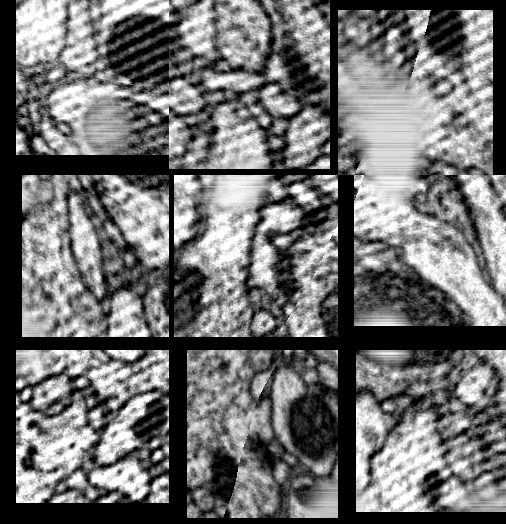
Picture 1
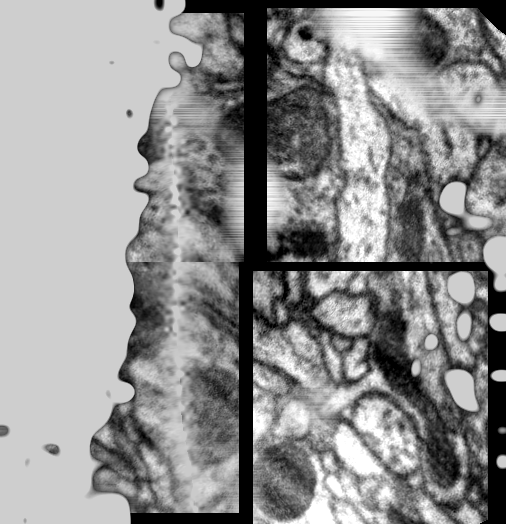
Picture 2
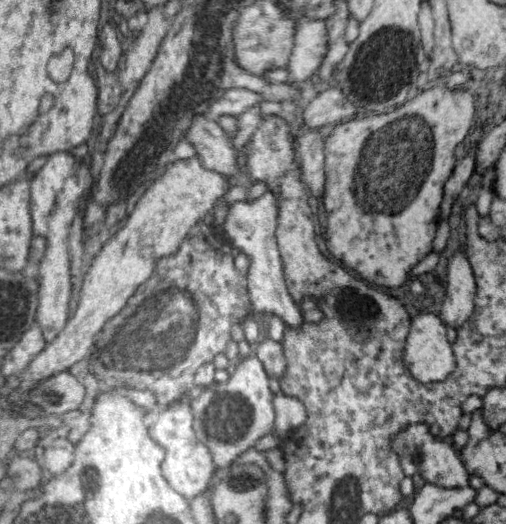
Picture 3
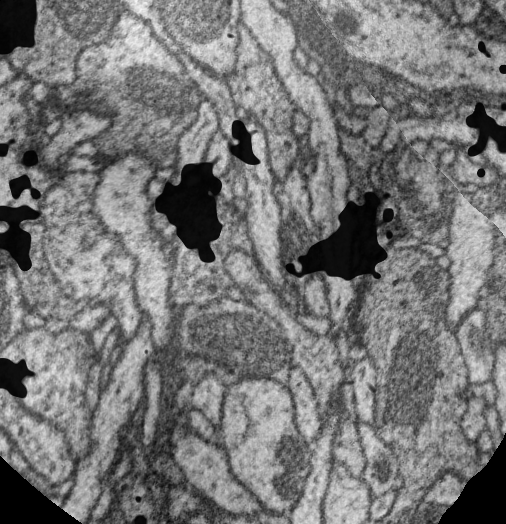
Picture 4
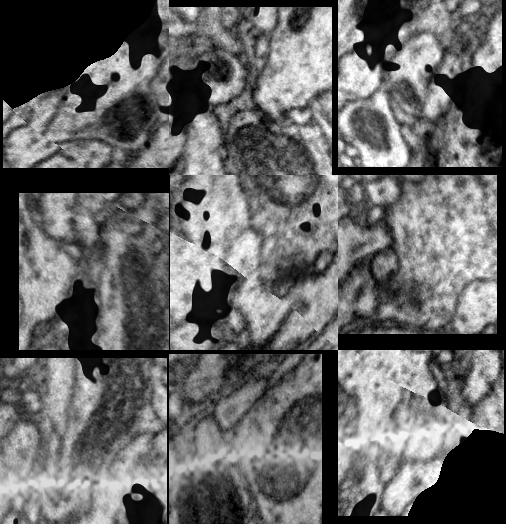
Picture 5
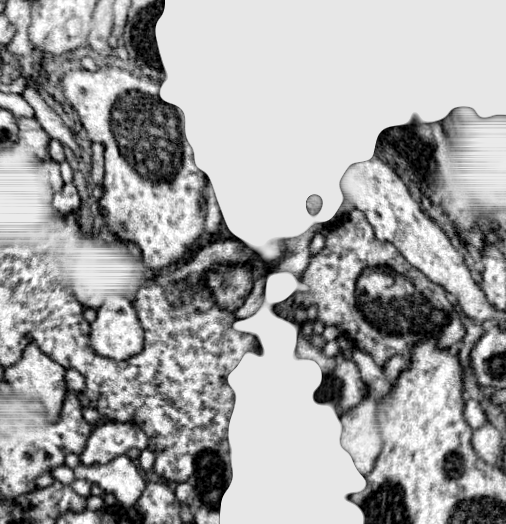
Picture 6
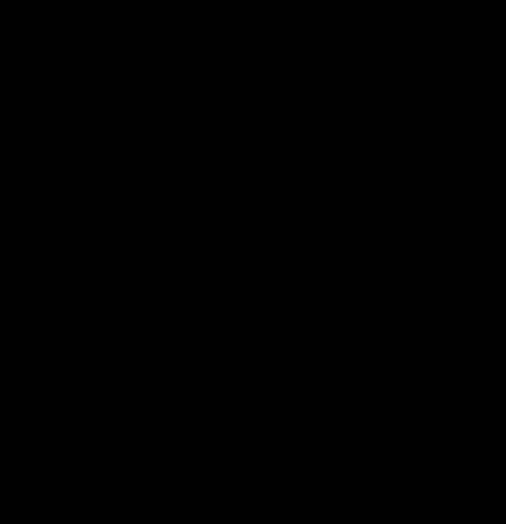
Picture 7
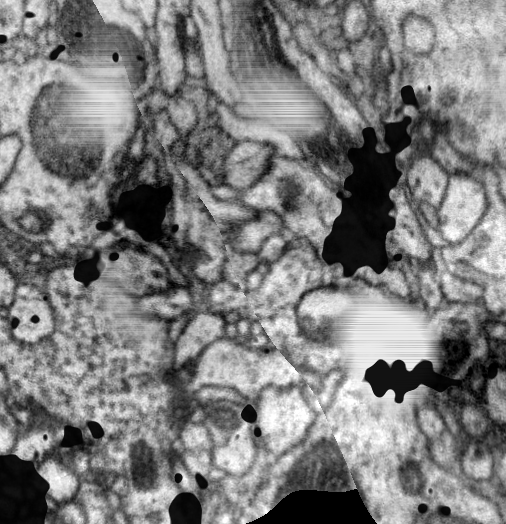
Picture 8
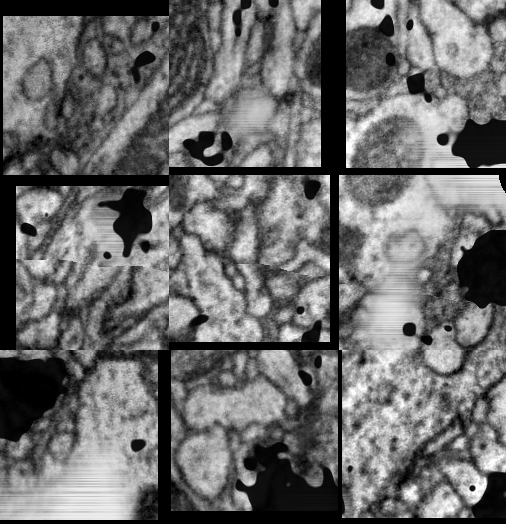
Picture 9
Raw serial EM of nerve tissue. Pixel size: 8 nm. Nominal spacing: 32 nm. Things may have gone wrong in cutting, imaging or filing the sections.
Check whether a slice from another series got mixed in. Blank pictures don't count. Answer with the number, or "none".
4

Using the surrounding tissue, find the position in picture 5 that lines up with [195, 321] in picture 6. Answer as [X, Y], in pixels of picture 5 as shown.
[421, 273]

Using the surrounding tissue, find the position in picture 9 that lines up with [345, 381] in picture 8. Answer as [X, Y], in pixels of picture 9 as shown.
[146, 399]

